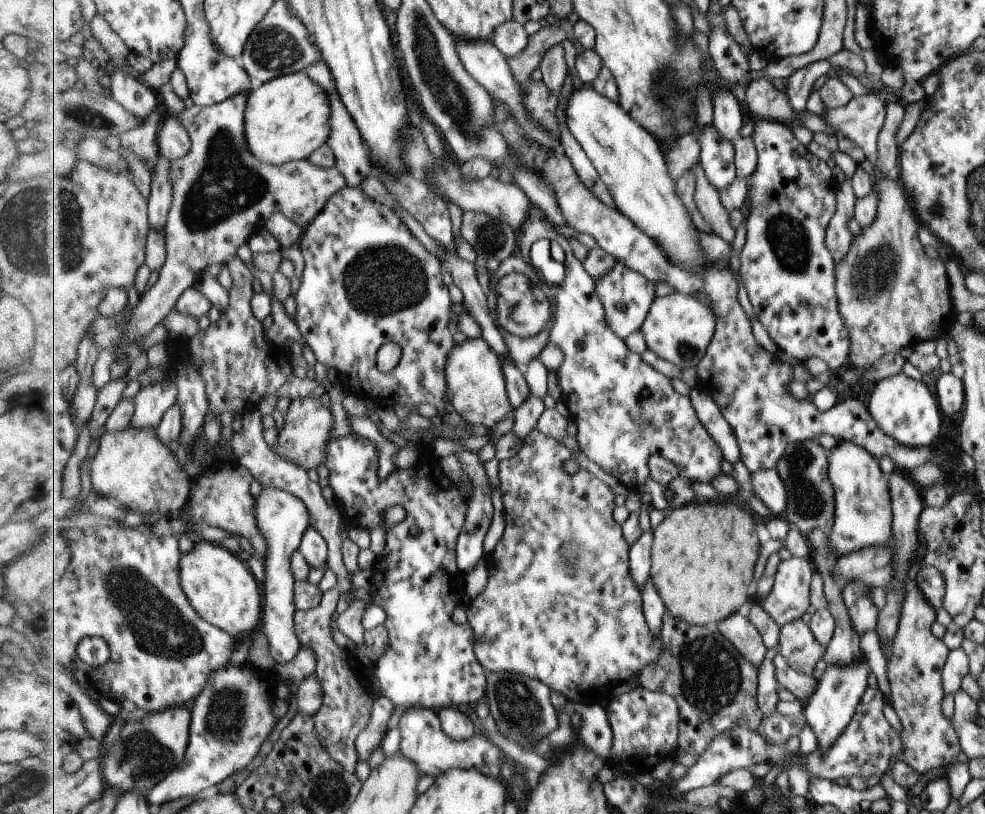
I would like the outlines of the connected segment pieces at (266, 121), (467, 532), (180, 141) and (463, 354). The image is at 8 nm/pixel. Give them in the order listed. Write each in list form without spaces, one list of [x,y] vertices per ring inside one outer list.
[[[306,72],[278,77],[253,90],[246,102],[246,140],[250,150],[271,165],[309,159],[332,134],[330,95]]]
[[[487,485],[473,488],[473,496],[468,500],[469,513],[466,525],[458,539],[458,566],[465,573],[471,573],[485,557],[483,540],[493,522],[492,487]]]
[[[179,116],[161,122],[158,148],[160,156],[167,158],[169,161],[176,162],[190,154],[192,141],[187,130],[182,126]]]
[[[482,337],[467,338],[450,354],[447,367],[448,394],[455,402],[456,412],[467,424],[482,425],[491,430],[515,410],[506,386],[502,360]]]

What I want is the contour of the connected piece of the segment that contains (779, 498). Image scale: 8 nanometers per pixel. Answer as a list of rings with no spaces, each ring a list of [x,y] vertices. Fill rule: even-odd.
[[[776,469],[751,474],[754,495],[772,511],[774,517],[783,517],[788,508],[789,494],[785,482]]]

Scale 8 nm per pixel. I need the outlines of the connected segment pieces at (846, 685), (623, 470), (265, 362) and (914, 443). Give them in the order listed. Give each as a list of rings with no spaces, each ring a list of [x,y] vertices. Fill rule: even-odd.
[[[862,654],[860,662],[854,663],[852,666],[827,667],[821,678],[816,682],[811,699],[805,704],[803,714],[807,718],[811,732],[815,735],[817,750],[820,752],[826,752],[837,740],[839,734],[845,731],[867,686],[868,673],[869,668]]]
[[[535,206],[532,211],[533,220],[529,220],[522,228],[521,256],[530,265],[529,254],[535,241],[543,238],[555,240],[566,254],[566,278],[561,287],[557,287],[555,302],[553,301],[553,316],[555,317],[548,344],[558,345],[563,350],[565,359],[563,365],[554,372],[561,388],[561,401],[569,411],[578,428],[577,440],[582,452],[596,463],[603,471],[612,475],[630,492],[641,495],[651,495],[651,505],[654,509],[667,513],[674,509],[697,501],[693,489],[695,484],[711,484],[719,474],[722,474],[724,453],[719,444],[710,436],[707,428],[698,418],[690,397],[681,395],[674,388],[671,379],[653,366],[649,366],[639,354],[631,351],[625,339],[621,339],[607,323],[606,308],[598,296],[596,280],[586,270],[583,262],[577,260],[573,248],[566,236],[556,230],[556,225],[546,218],[546,215]],[[653,454],[660,455],[675,464],[679,476],[669,482],[668,486],[657,484],[649,474],[649,460]]]
[[[239,256],[232,257],[227,263],[230,277],[233,281],[233,286],[230,289],[230,305],[228,309],[220,316],[220,319],[211,324],[207,330],[200,329],[194,336],[187,337],[184,335],[177,336],[179,342],[179,354],[172,354],[168,366],[151,368],[147,367],[139,376],[138,382],[140,387],[147,387],[156,383],[161,383],[166,379],[173,377],[176,380],[178,375],[178,366],[184,362],[185,365],[194,365],[196,370],[200,373],[206,385],[206,394],[208,395],[208,402],[210,410],[218,417],[224,412],[236,414],[244,414],[255,408],[262,399],[268,396],[275,396],[280,398],[288,398],[291,402],[296,399],[319,399],[322,398],[329,390],[321,383],[314,379],[309,380],[305,378],[297,378],[293,374],[293,360],[287,355],[284,346],[276,346],[266,336],[266,331],[263,330],[263,324],[259,321],[252,312],[253,293],[253,274],[247,264],[239,258]]]
[[[902,372],[877,380],[873,392],[869,394],[866,408],[879,431],[899,445],[909,449],[925,449],[937,444],[941,416],[934,396],[923,382],[912,380]]]

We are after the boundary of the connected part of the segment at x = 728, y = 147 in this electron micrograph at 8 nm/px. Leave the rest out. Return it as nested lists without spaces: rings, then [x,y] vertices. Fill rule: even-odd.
[[[713,123],[701,131],[698,130],[698,140],[703,148],[700,162],[707,179],[719,191],[729,188],[738,178],[733,143],[720,138]]]

